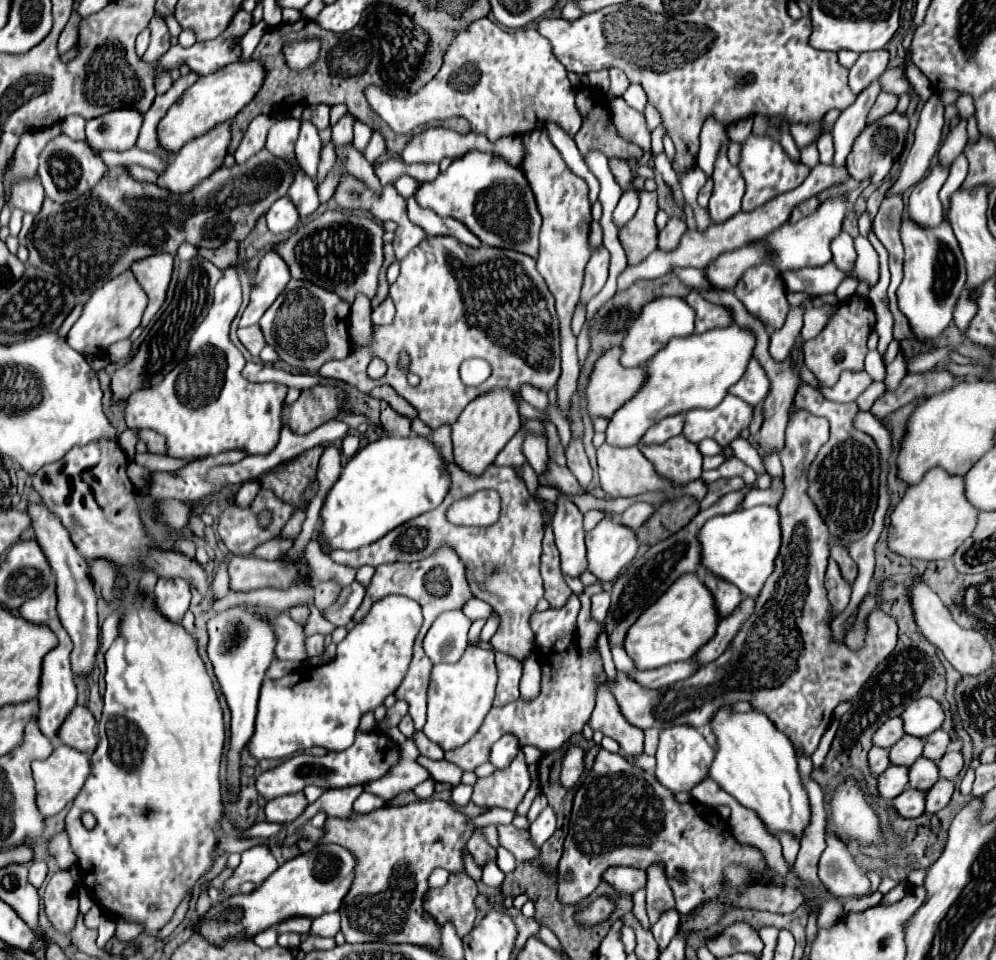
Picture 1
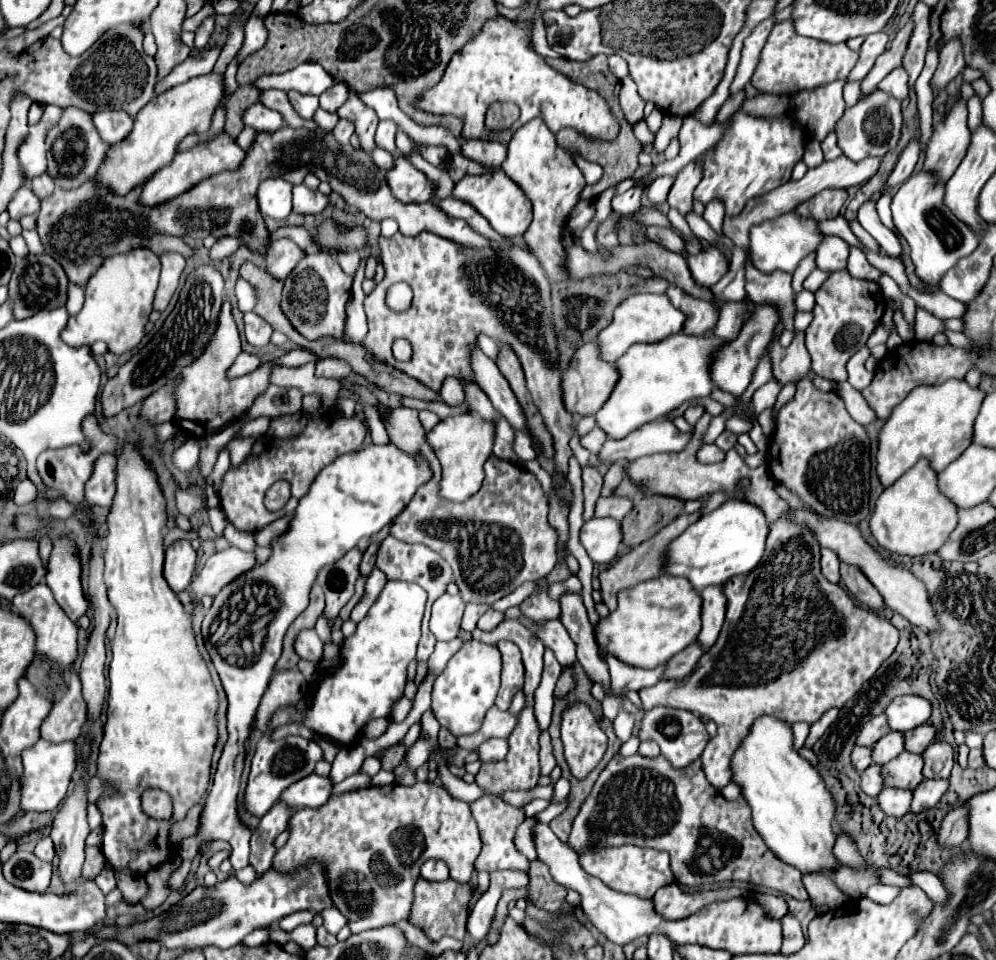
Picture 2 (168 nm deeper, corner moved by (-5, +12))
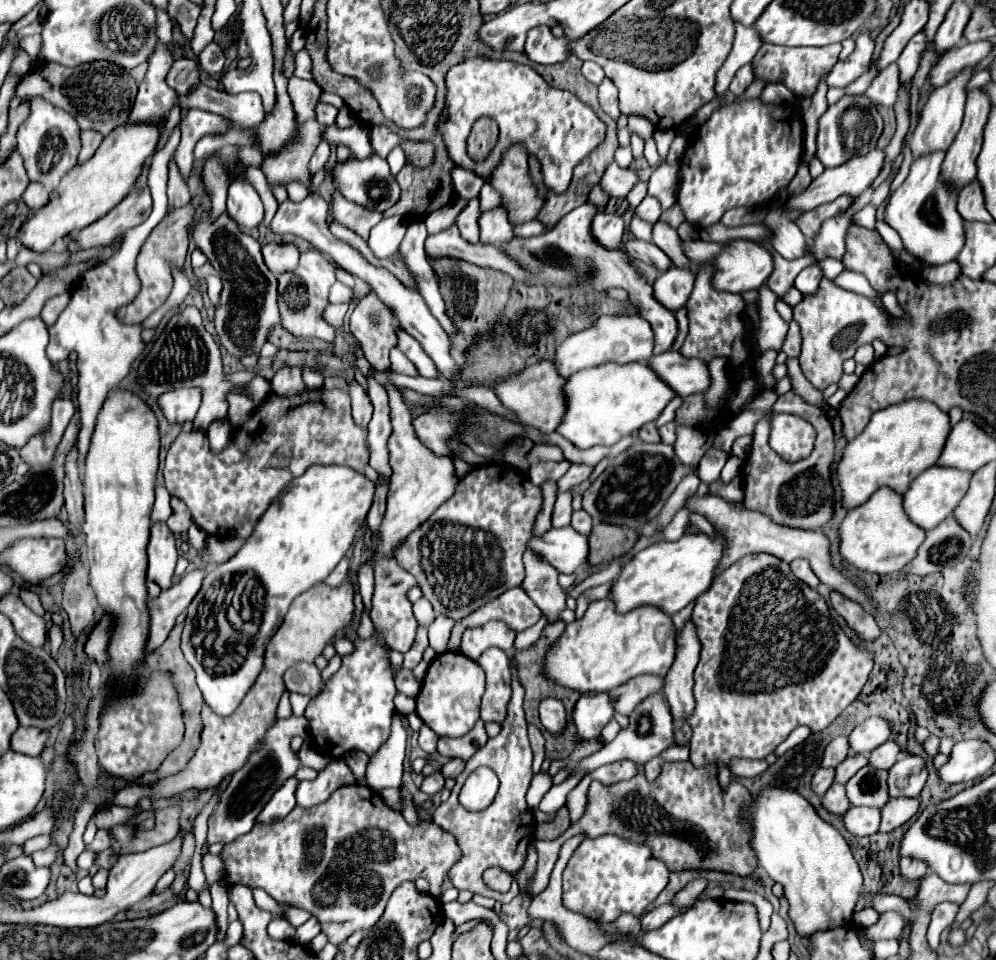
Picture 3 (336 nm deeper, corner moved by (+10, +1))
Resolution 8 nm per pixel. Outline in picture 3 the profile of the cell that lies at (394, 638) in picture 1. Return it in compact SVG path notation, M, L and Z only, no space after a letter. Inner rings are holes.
M382 635L354 641L354 653L342 657L340 671L326 681L326 689L308 703L306 719L310 721L312 741L323 754L342 757L348 751L364 751L374 755L390 737L390 723L394 713L394 679L390 671L388 645Z

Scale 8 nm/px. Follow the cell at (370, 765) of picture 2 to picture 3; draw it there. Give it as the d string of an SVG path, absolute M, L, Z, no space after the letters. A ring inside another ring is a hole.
M354 751L351 756L347 757L347 765L350 767L357 781L365 776L369 759L369 756L362 751Z

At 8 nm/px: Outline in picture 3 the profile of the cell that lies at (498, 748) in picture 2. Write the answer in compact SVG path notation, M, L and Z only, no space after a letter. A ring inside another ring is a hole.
M450 759L446 765L442 765L440 773L442 773L444 777L452 777L452 779L454 779L462 769L464 769L464 761L462 761L462 759Z

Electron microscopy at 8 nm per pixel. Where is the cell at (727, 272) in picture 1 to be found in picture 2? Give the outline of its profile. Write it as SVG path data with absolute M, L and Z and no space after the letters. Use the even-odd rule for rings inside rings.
M711 246L697 256L689 256L689 270L701 286L717 284L729 272L729 258L719 248Z

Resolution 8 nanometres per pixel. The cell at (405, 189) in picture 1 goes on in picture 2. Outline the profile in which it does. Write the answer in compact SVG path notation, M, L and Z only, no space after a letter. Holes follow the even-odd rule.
M377 148L377 150L373 152L373 162L375 162L377 166L381 166L385 172L393 170L393 166L395 166L395 158L397 158L397 154L383 152L381 148Z

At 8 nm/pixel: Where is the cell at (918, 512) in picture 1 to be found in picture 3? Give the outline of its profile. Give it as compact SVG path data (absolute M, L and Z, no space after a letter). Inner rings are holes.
M888 487L878 489L866 503L850 509L838 527L840 555L852 567L864 573L894 573L900 571L908 561L914 559L916 549L924 541L924 531L914 525L902 507L902 497Z

